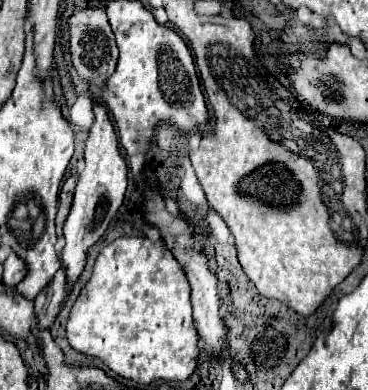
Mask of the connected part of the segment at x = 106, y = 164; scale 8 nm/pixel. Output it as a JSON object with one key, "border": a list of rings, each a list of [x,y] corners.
{"border":[[[94,99],[94,125],[90,127],[90,135],[86,139],[84,159],[86,159],[86,167],[80,173],[80,179],[74,191],[74,203],[64,223],[66,245],[62,249],[62,269],[56,271],[56,275],[52,277],[52,283],[48,283],[46,289],[40,291],[40,295],[34,299],[34,313],[38,317],[38,327],[32,331],[34,337],[36,337],[36,331],[52,329],[52,325],[56,323],[68,295],[72,293],[76,279],[84,271],[88,249],[94,247],[102,239],[110,221],[118,213],[124,201],[126,187],[128,187],[128,167],[118,149],[118,135],[110,121],[108,109],[102,107],[102,103],[96,99]]]}

